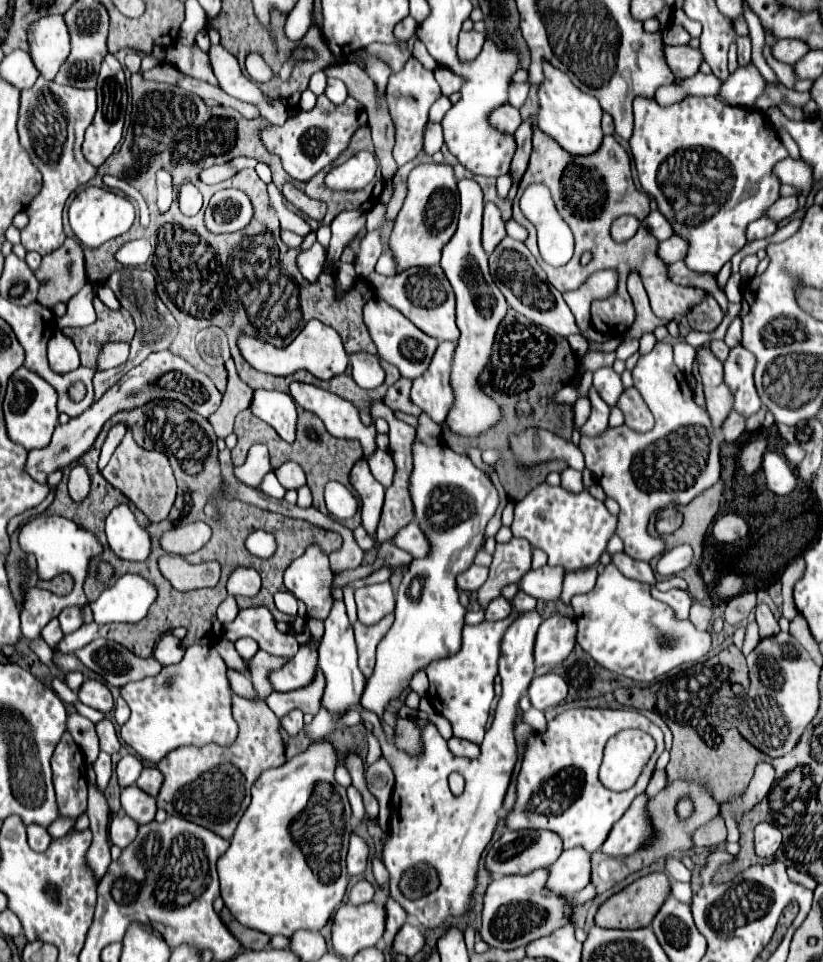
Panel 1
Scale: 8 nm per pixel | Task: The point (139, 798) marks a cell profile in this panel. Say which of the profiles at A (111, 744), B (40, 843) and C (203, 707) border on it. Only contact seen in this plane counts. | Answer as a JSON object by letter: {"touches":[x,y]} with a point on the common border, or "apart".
{"A":"apart","B":"apart","C":"apart"}

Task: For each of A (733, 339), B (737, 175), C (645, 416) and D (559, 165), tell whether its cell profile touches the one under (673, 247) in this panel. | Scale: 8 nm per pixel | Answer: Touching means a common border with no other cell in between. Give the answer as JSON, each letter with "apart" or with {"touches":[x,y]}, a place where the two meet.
{"A":"apart","B":{"touches":[687,244]},"C":"apart","D":{"touches":[659,256]}}

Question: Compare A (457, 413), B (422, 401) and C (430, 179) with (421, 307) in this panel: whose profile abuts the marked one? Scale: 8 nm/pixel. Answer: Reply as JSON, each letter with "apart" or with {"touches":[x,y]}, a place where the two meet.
{"A":{"touches":[455,300]},"B":{"touches":[447,341]},"C":{"touches":[419,266]}}

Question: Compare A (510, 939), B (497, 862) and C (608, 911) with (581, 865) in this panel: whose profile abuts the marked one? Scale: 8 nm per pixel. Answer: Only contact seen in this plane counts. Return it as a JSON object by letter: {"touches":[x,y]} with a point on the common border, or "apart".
{"A":{"touches":[550,889]},"B":{"touches":[556,859]},"C":"apart"}

